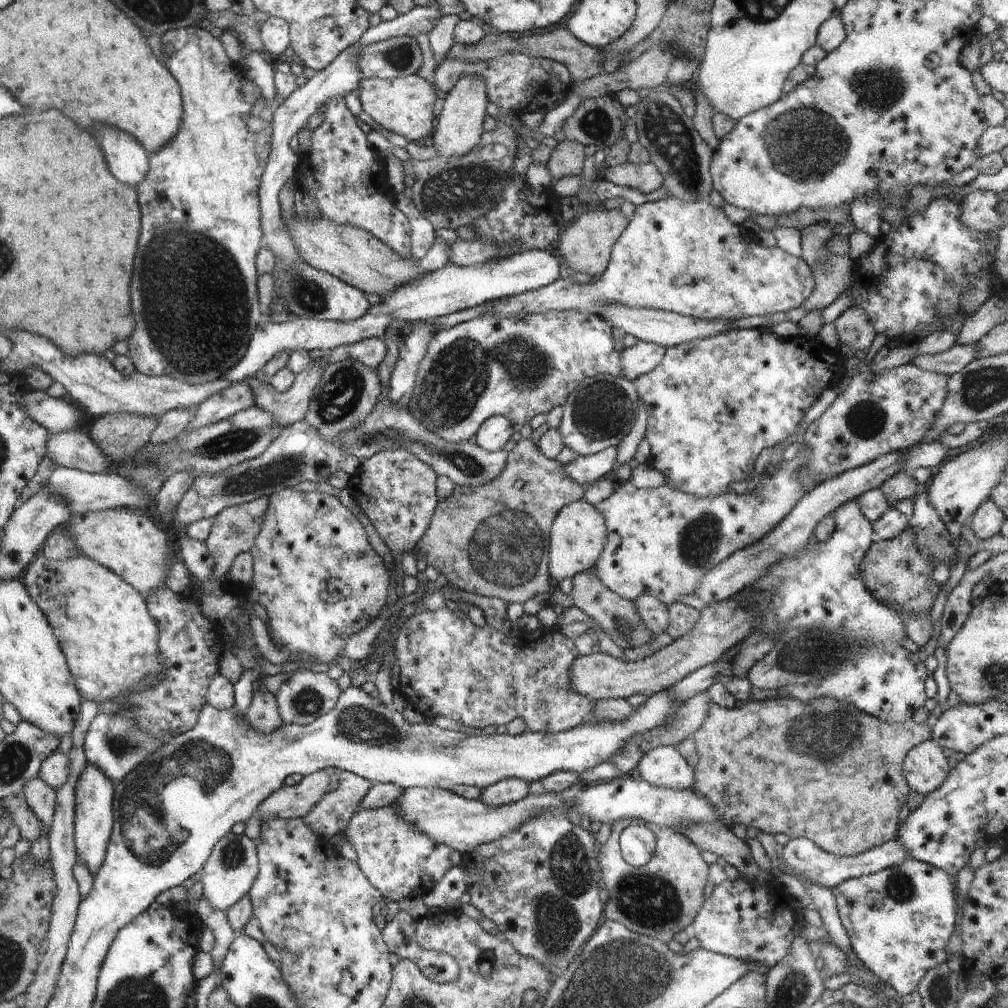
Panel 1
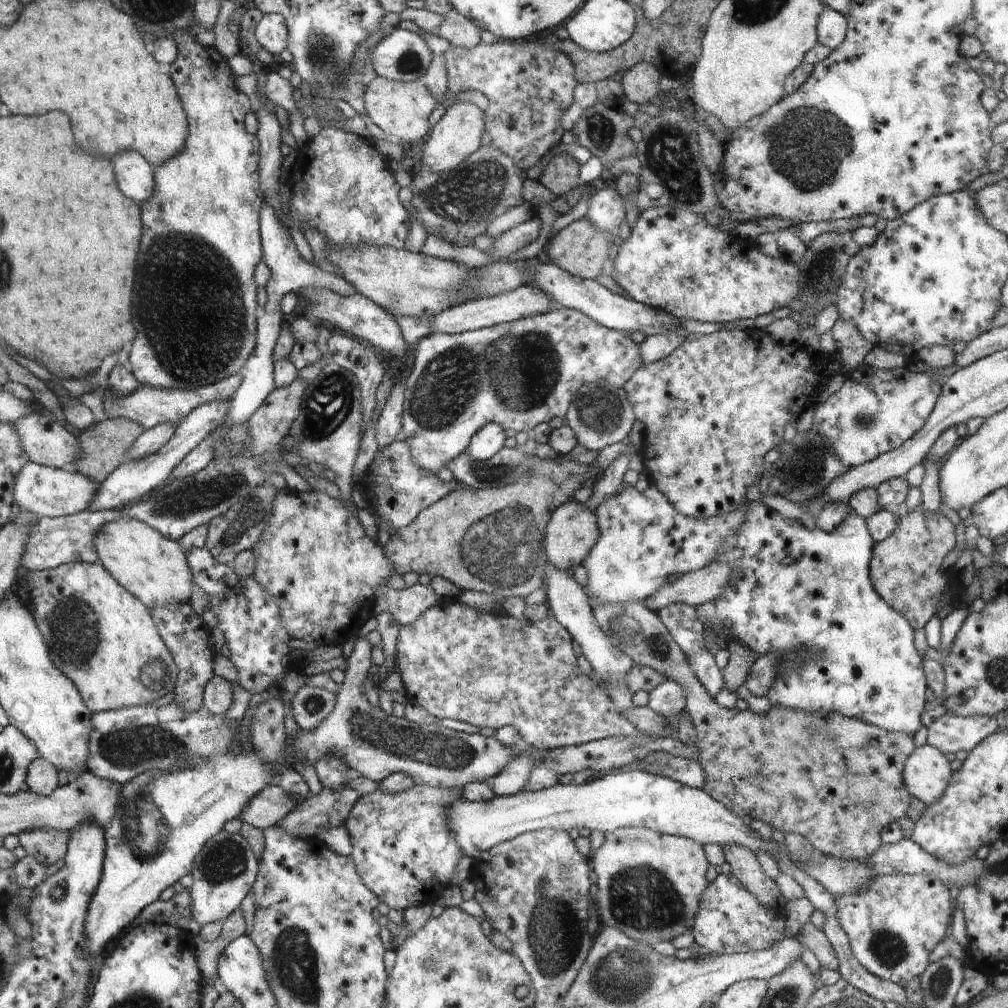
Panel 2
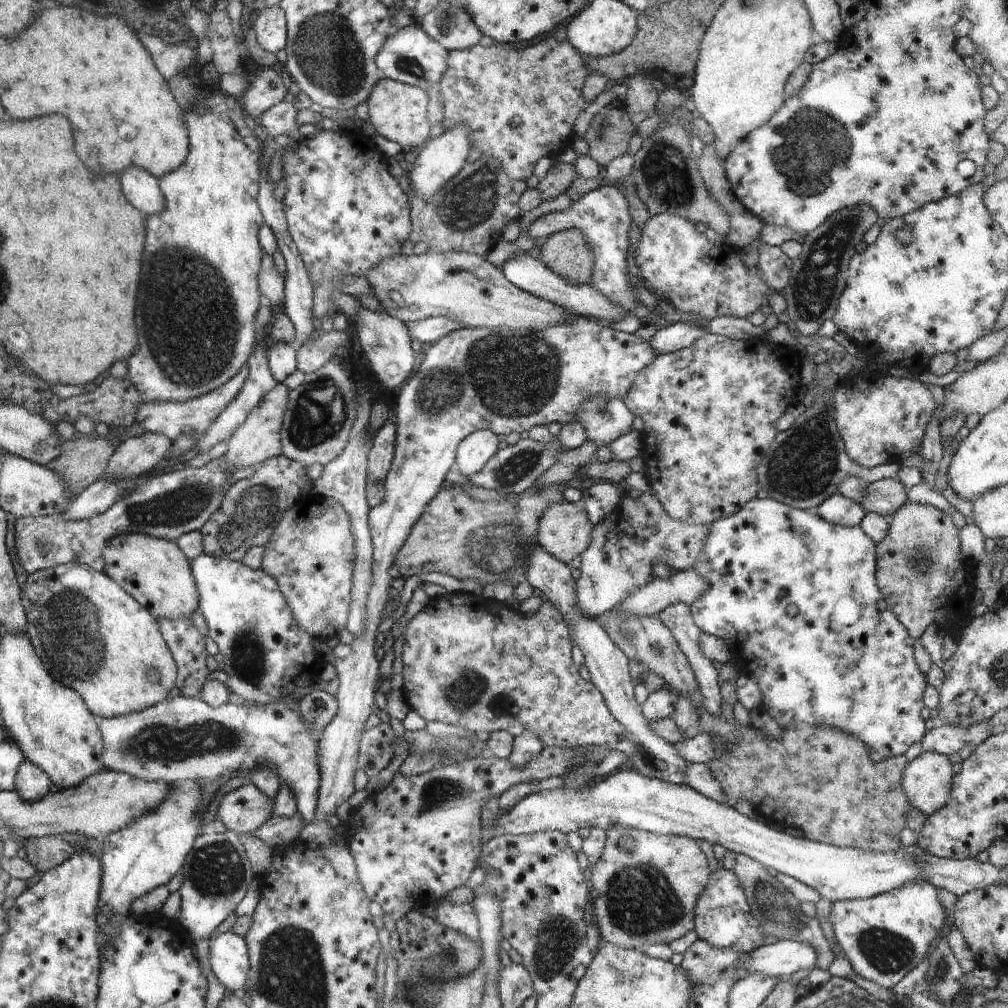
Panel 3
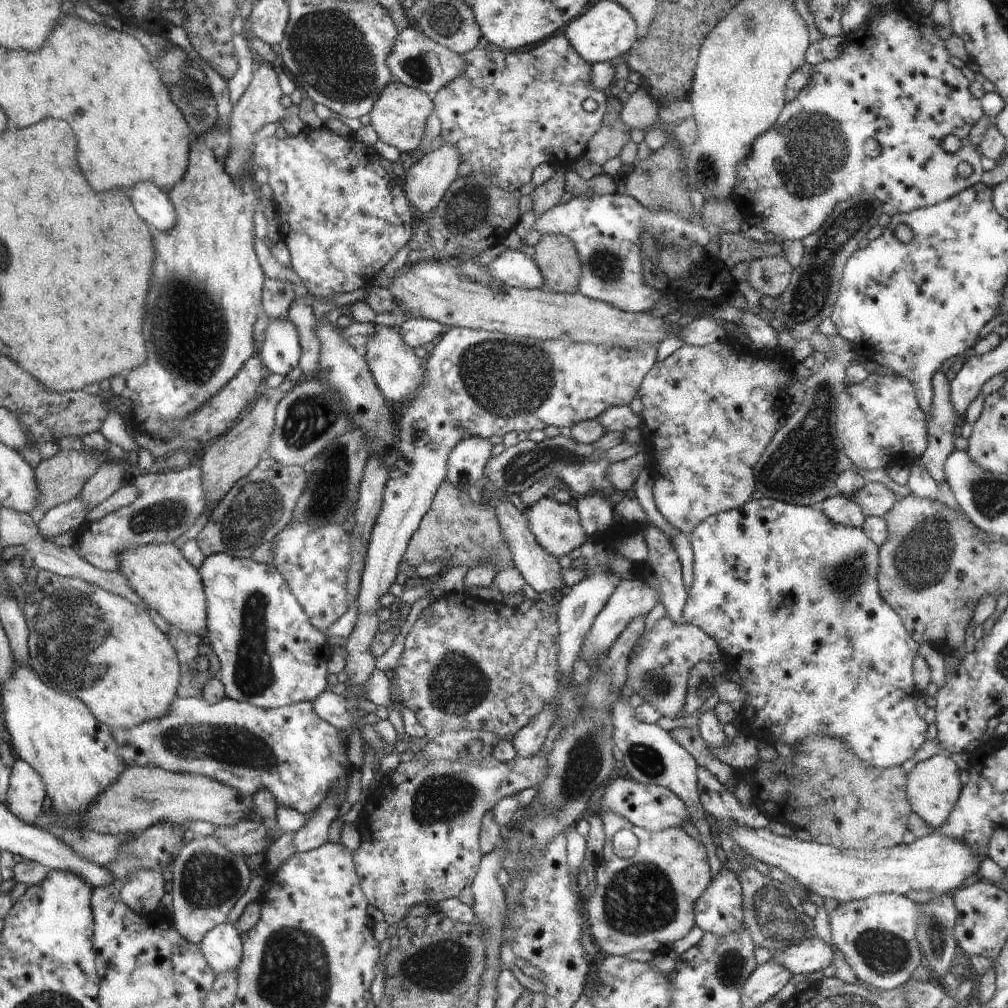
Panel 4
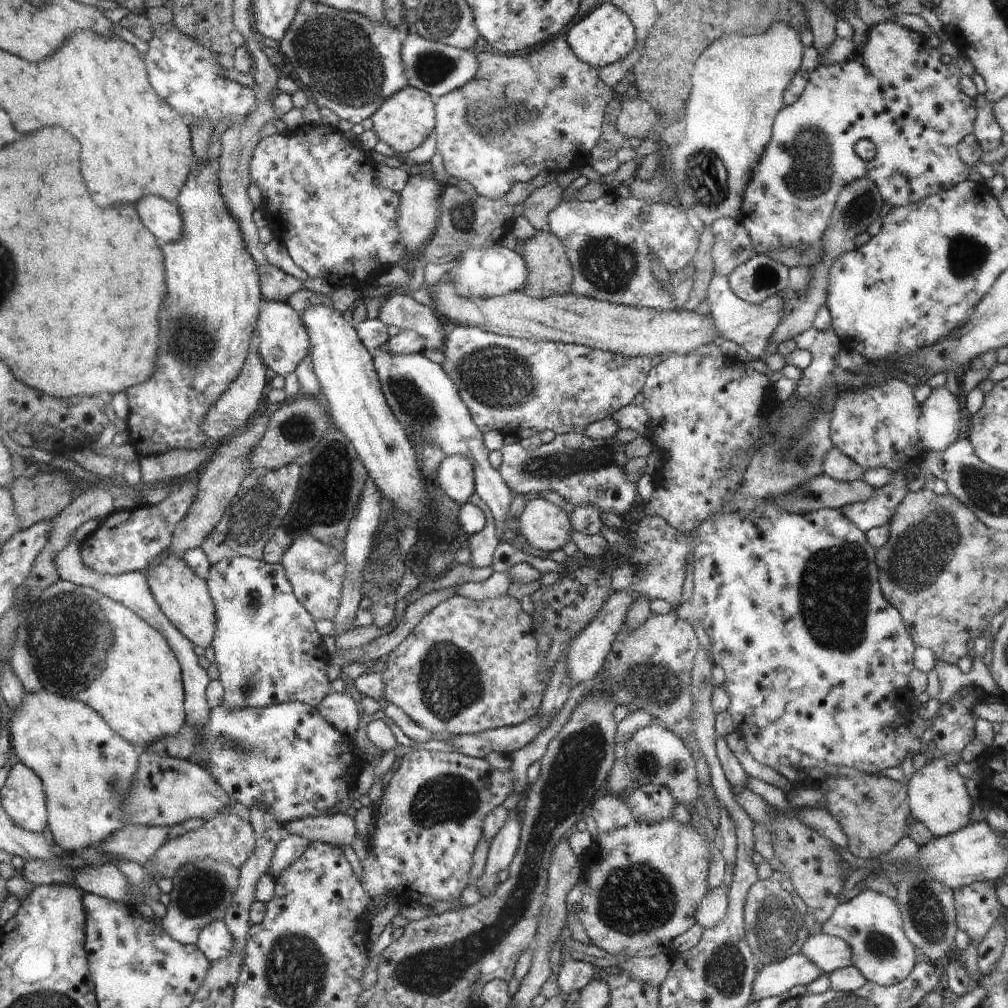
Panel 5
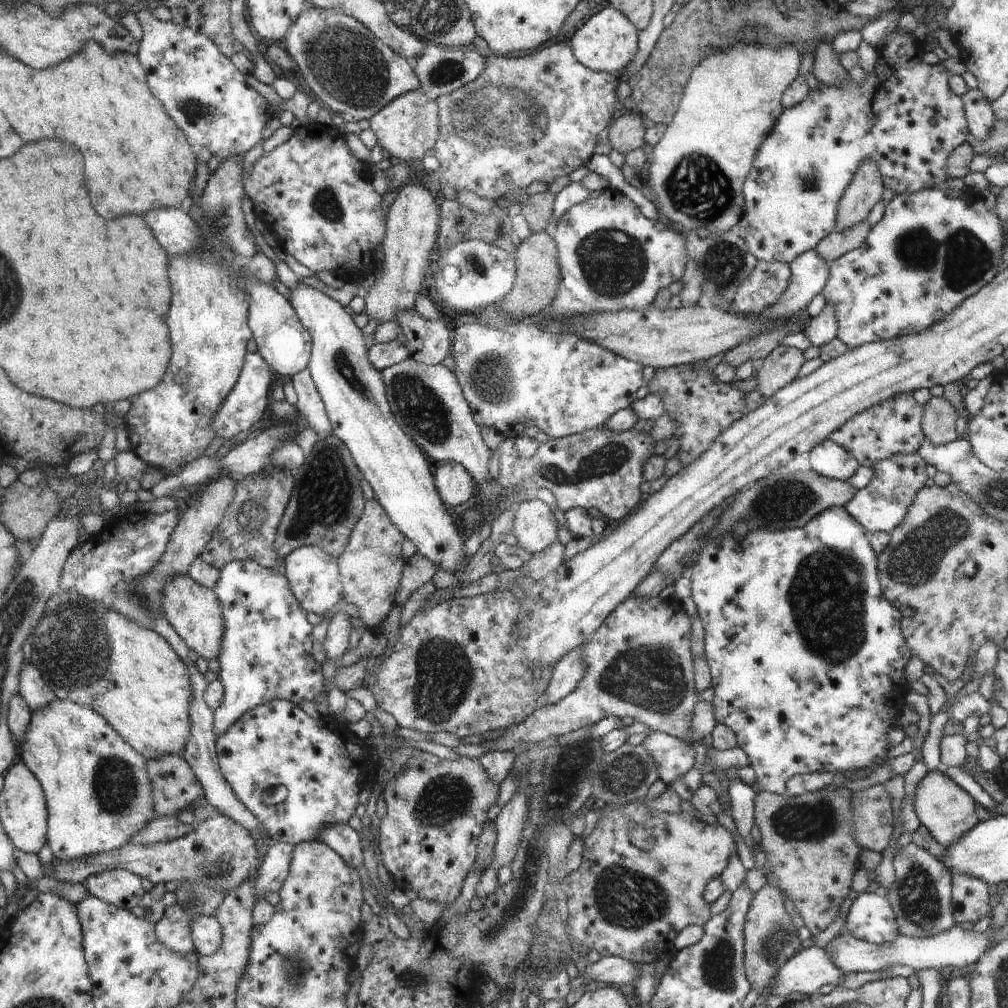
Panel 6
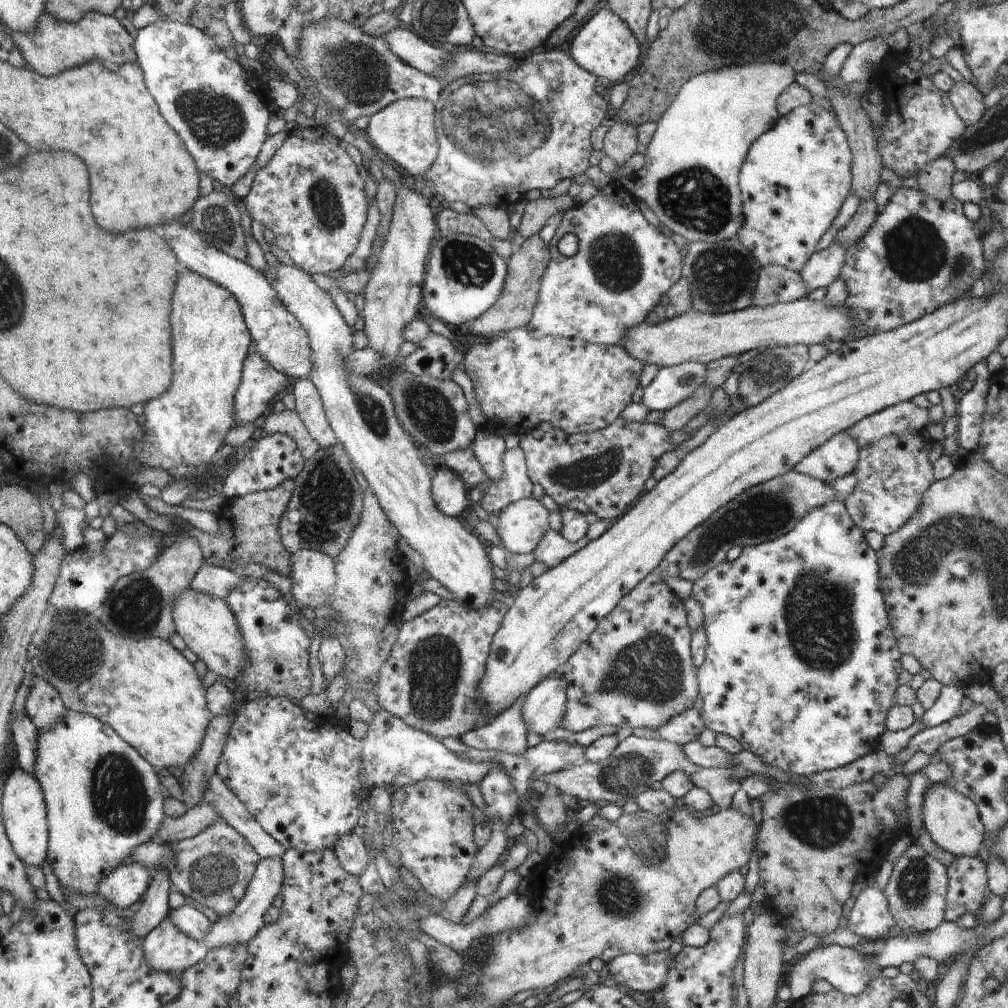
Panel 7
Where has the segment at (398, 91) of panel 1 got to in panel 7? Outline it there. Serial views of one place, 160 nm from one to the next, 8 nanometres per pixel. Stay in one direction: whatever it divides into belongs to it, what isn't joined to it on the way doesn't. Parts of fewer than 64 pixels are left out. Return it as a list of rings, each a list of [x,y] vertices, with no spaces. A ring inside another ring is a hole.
[[[416,97],[403,98],[388,105],[386,109],[379,110],[378,113],[370,117],[368,128],[364,131],[363,135],[377,151],[386,154],[388,159],[392,158],[400,168],[404,168],[406,172],[409,172],[411,177],[420,176],[420,174],[429,172],[437,160],[436,156],[439,156],[439,140],[436,140],[436,130],[440,130],[440,126],[435,126],[435,112],[438,112],[438,115],[440,114],[440,110],[435,110],[435,103],[432,101]]]

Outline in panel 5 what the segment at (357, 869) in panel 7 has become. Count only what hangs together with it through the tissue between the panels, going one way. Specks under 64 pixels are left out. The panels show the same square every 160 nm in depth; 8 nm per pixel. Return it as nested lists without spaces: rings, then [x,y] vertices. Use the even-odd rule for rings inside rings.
[[[345,812],[325,817],[297,818],[286,824],[286,829],[292,835],[307,838],[309,842],[320,841],[333,845],[351,845],[357,834],[354,819]]]

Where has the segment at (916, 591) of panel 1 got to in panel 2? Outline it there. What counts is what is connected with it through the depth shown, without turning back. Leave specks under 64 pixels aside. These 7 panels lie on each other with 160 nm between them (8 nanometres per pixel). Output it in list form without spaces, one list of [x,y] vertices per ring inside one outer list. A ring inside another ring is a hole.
[[[918,509],[903,512],[897,530],[873,547],[869,571],[872,587],[883,602],[906,618],[913,631],[924,629],[936,614],[936,604],[951,576],[951,572],[941,568],[942,563],[955,550],[956,542],[955,527],[945,515]]]

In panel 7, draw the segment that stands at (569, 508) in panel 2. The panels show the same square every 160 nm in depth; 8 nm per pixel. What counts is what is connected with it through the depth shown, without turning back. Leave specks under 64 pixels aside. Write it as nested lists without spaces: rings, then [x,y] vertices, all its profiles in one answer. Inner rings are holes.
[[[534,496],[508,505],[499,515],[497,533],[508,553],[532,553],[548,531],[548,510]]]

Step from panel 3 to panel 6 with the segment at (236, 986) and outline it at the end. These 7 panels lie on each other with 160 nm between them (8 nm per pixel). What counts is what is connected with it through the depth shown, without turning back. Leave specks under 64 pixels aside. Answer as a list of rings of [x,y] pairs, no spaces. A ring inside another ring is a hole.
[[[216,916],[197,918],[191,926],[195,952],[201,956],[210,956],[218,952],[223,944],[222,924]]]

